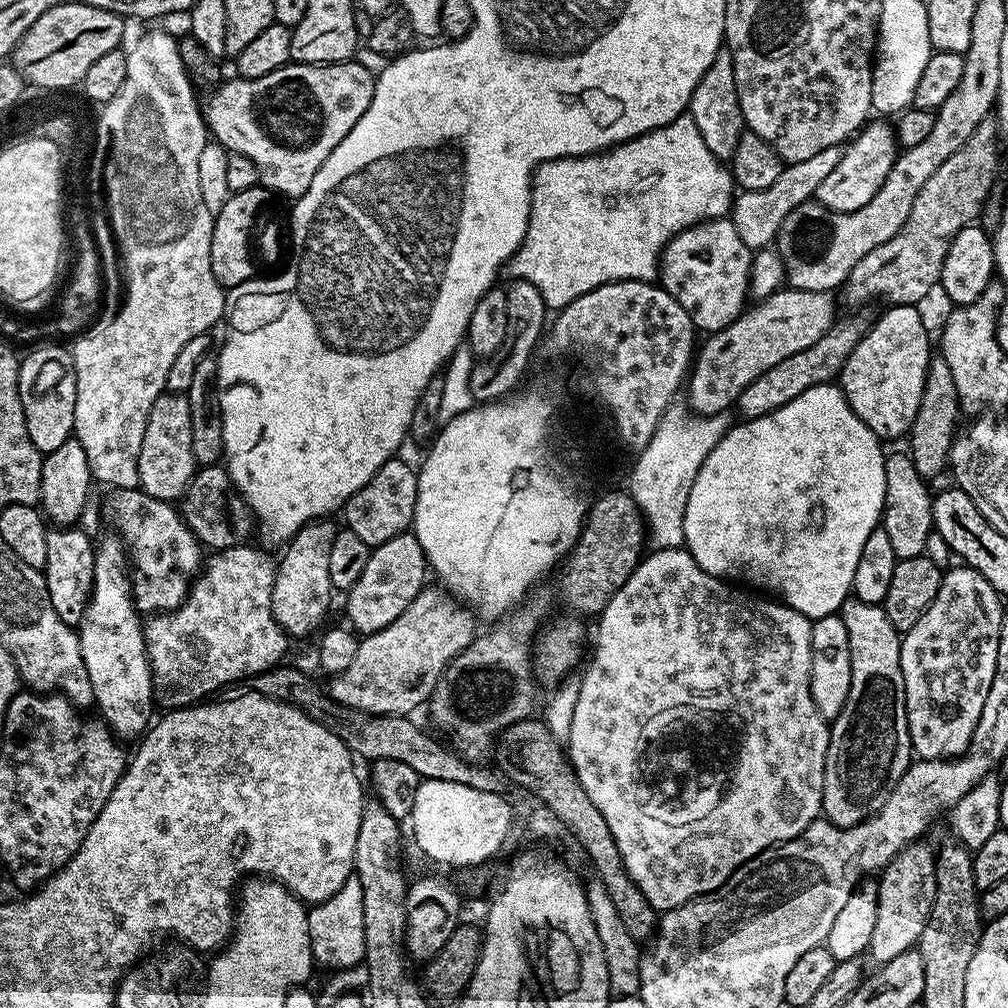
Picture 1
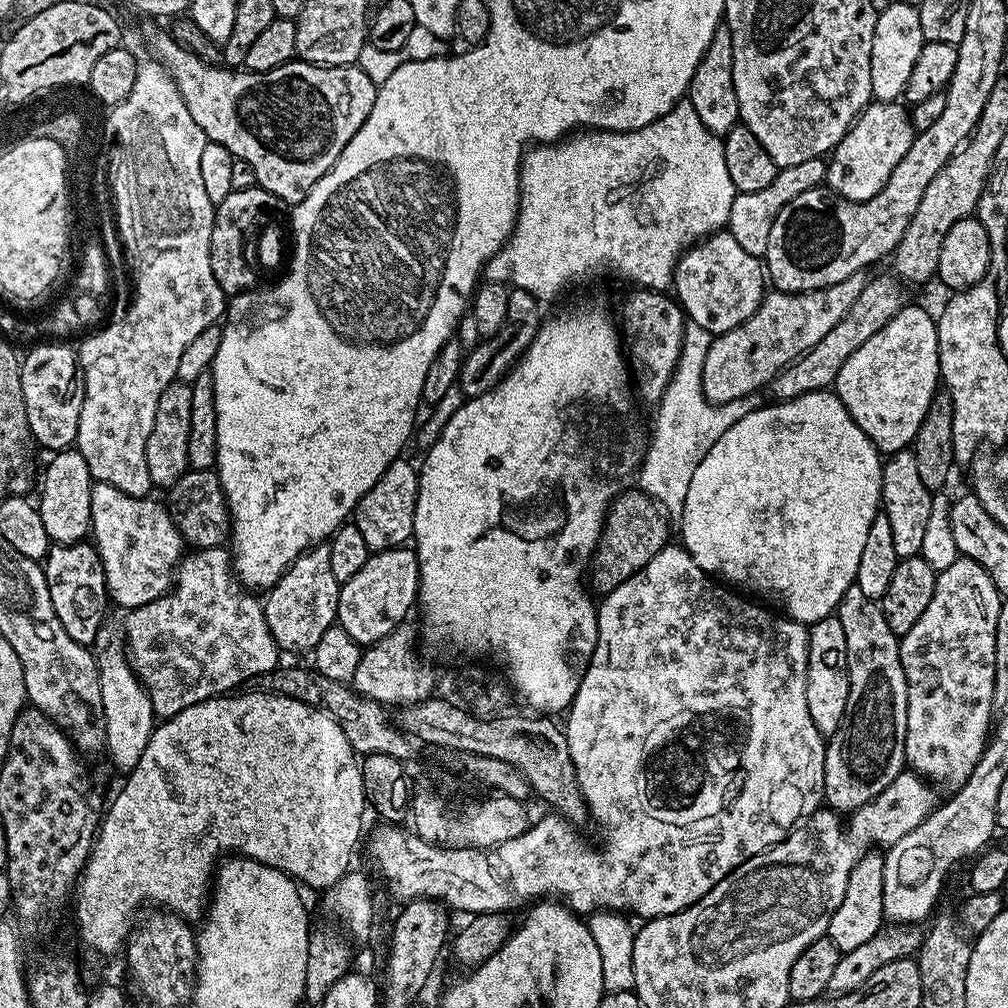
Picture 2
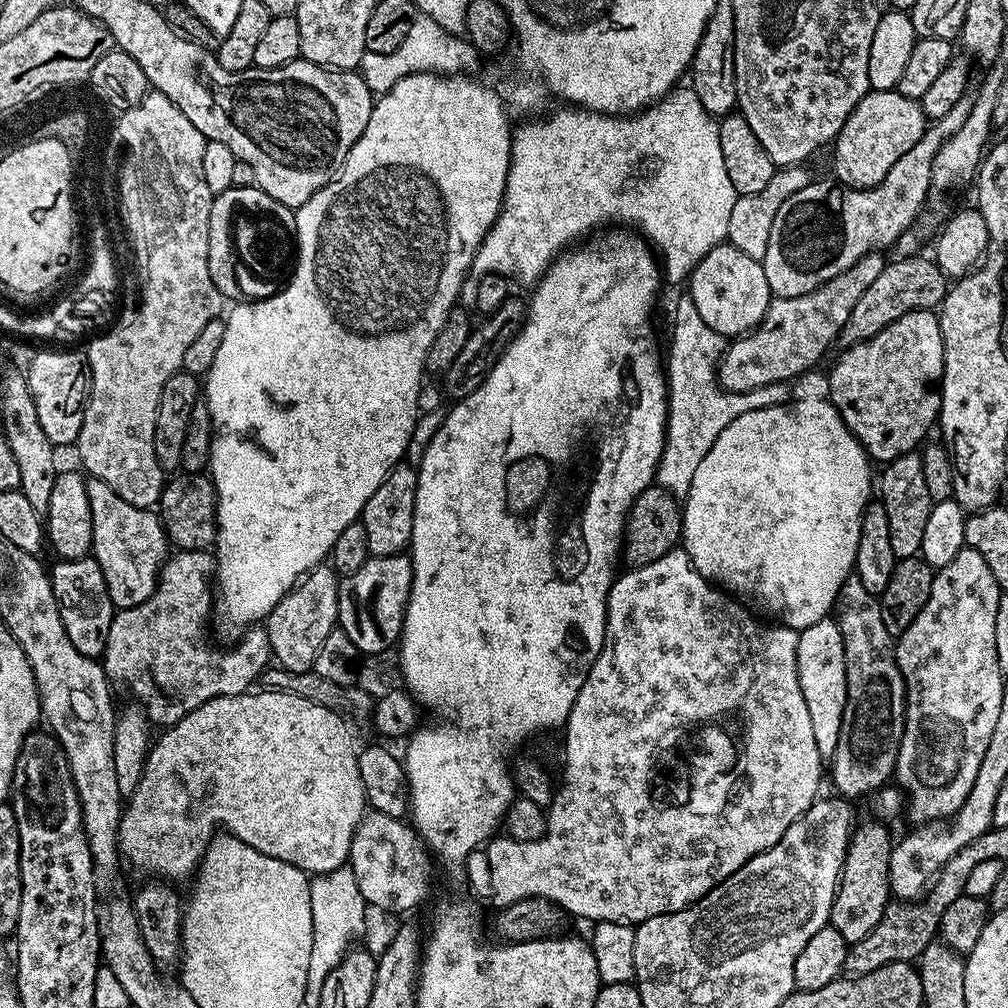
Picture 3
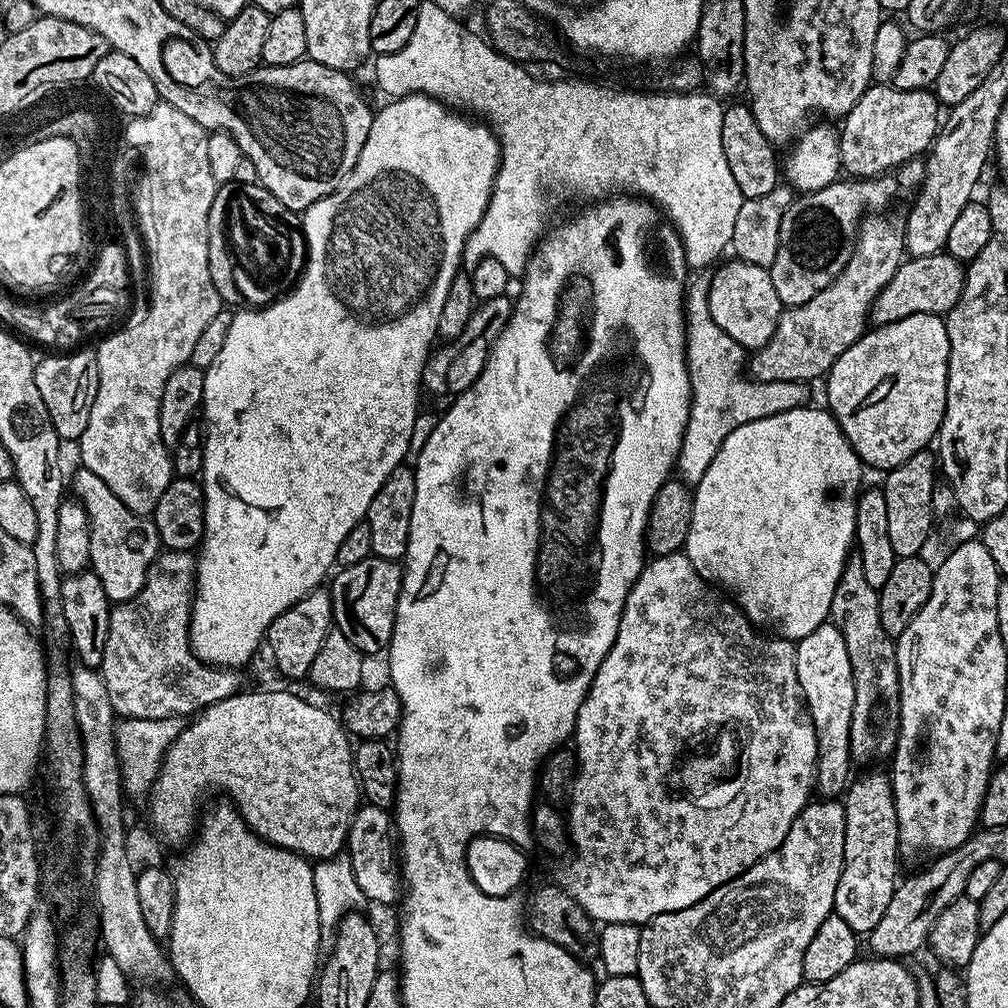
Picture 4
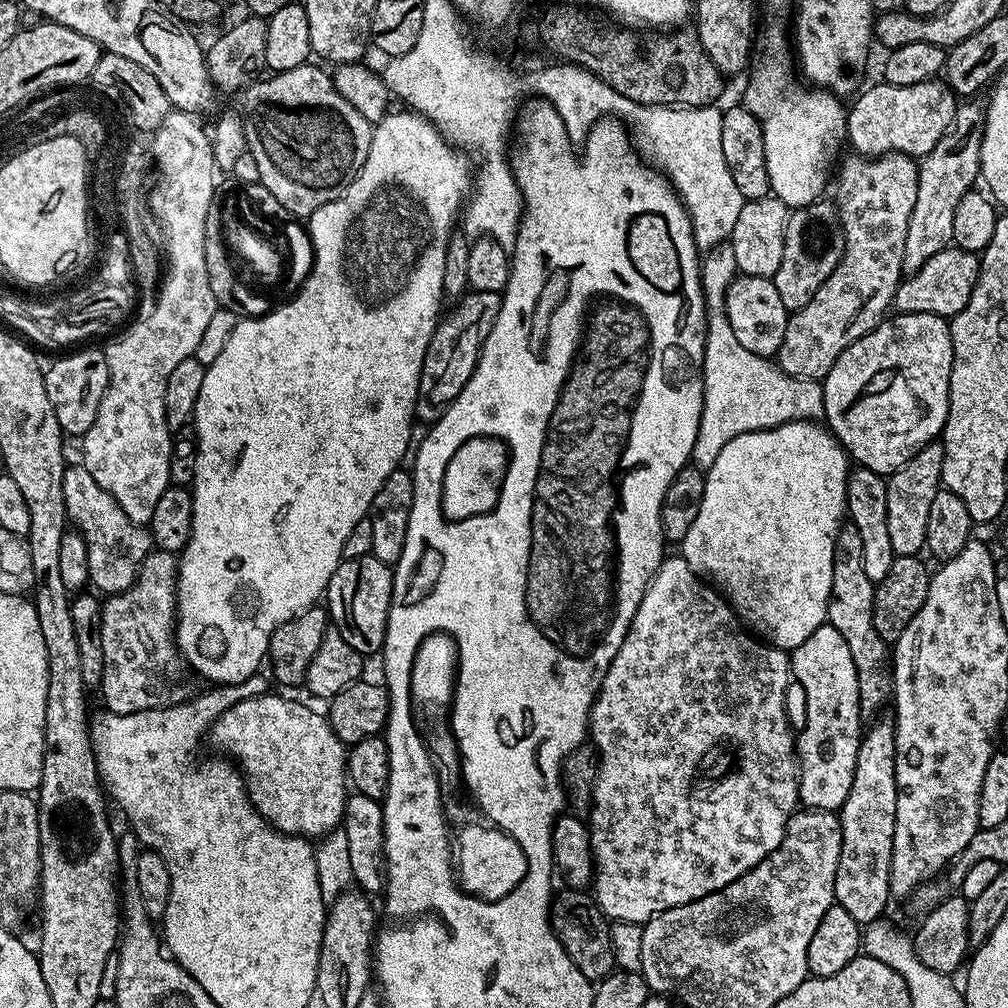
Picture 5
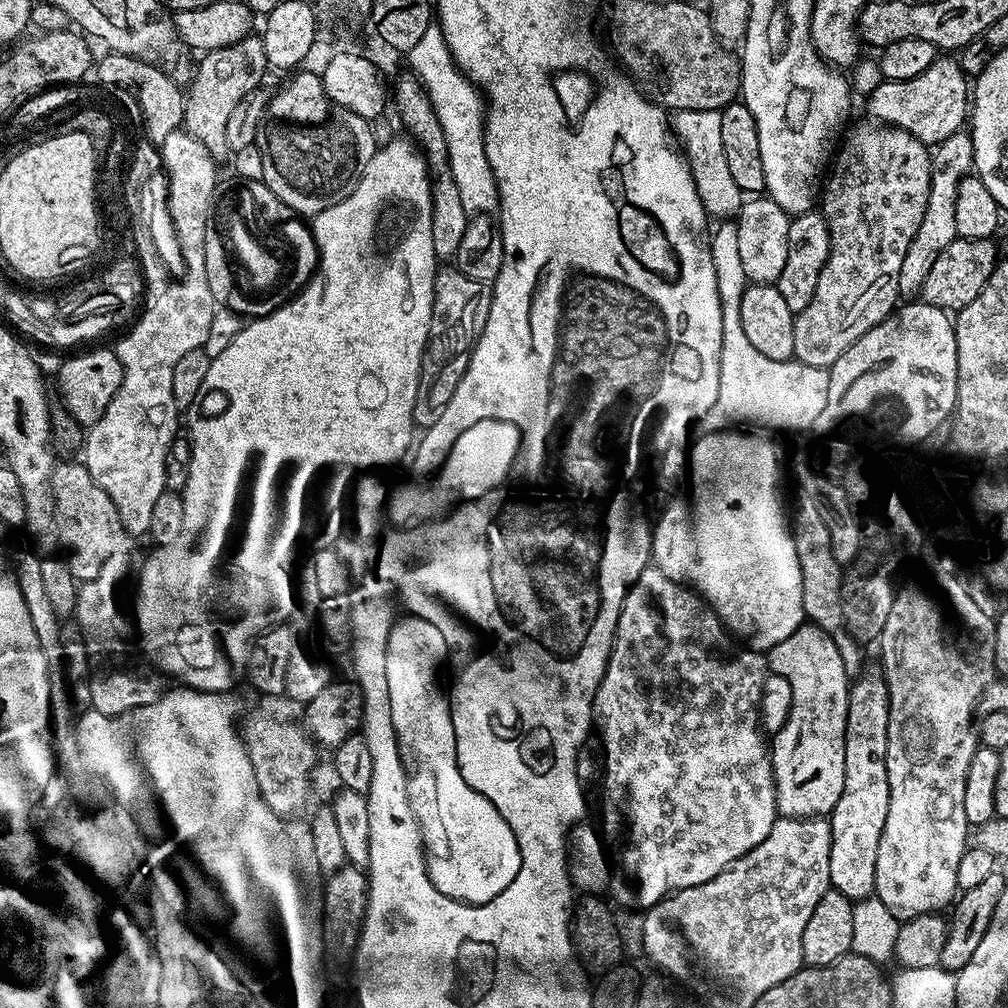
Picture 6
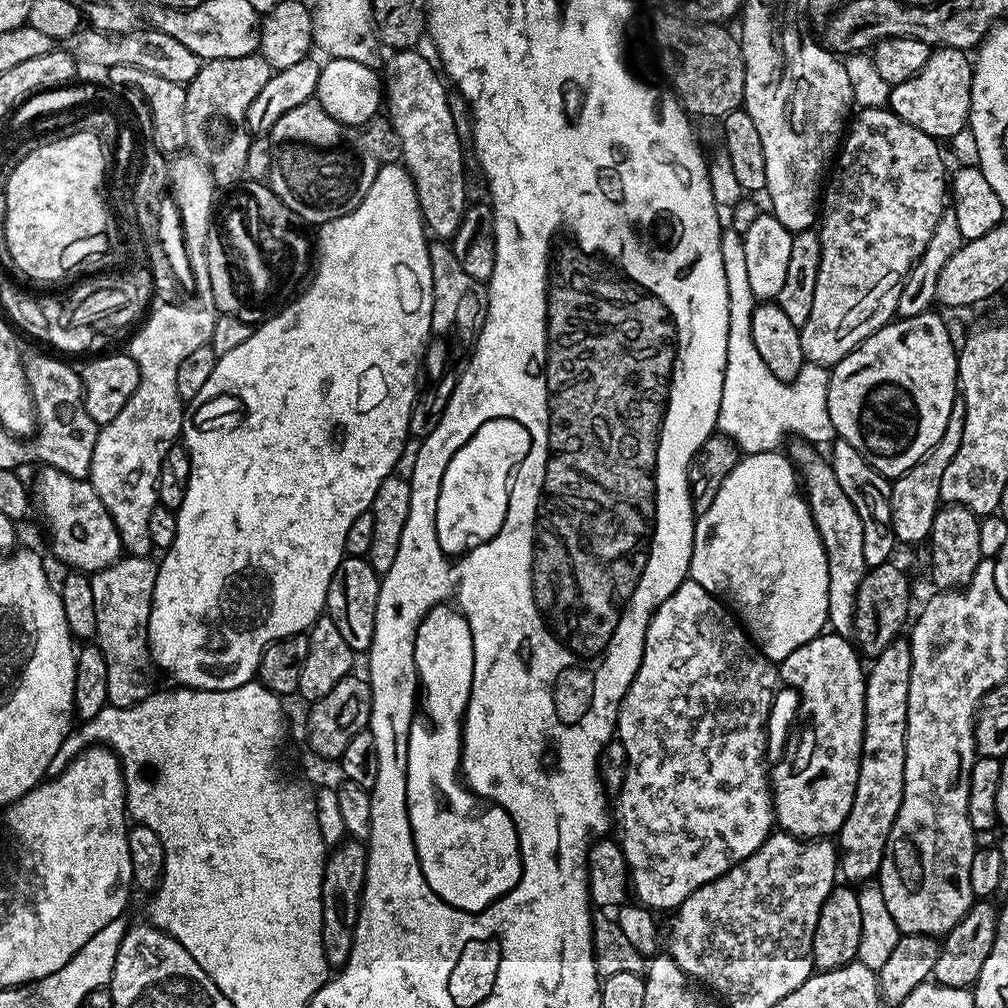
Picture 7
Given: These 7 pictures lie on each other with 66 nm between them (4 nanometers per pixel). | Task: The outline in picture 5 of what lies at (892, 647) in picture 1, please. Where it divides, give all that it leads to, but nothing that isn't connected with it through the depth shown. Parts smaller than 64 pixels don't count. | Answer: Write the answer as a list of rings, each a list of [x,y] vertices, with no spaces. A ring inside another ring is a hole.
[[[845,523],[836,533],[834,574],[828,602],[827,623],[832,624],[834,630],[838,630],[842,638],[846,638],[846,646],[850,646],[850,658],[854,658],[854,670],[858,674],[860,714],[864,718],[875,717],[881,711],[879,708],[887,700],[889,703],[893,699],[890,644],[881,638],[878,630],[874,630],[872,611],[875,597],[876,585],[870,582],[870,578],[866,578],[866,566],[862,562],[862,538],[853,524]]]

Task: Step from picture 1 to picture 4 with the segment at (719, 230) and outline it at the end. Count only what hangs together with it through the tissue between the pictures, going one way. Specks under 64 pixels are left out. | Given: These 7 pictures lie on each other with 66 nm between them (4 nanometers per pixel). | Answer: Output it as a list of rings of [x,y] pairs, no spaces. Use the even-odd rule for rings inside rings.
[[[728,259],[715,269],[716,273],[711,273],[708,282],[708,313],[712,321],[722,326],[730,338],[734,338],[734,342],[738,342],[745,350],[755,350],[770,342],[778,326],[782,311],[778,290],[774,290],[769,269],[754,266],[745,260]]]

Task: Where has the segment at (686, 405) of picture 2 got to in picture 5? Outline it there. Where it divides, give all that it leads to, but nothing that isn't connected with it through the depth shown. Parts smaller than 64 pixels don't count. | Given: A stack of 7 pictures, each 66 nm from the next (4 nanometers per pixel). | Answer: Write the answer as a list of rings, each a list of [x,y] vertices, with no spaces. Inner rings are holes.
[[[725,242],[707,249],[703,253],[700,265],[700,287],[704,289],[704,302],[706,305],[706,331],[704,334],[704,405],[702,418],[698,426],[698,438],[694,442],[692,460],[695,467],[707,470],[718,458],[722,446],[730,442],[743,432],[757,432],[763,428],[776,428],[791,420],[819,421],[824,415],[824,385],[819,380],[799,380],[786,374],[771,359],[754,354],[734,338],[734,330],[730,330],[730,322],[724,313],[724,299],[726,290],[736,279],[736,263],[734,262],[734,246]]]

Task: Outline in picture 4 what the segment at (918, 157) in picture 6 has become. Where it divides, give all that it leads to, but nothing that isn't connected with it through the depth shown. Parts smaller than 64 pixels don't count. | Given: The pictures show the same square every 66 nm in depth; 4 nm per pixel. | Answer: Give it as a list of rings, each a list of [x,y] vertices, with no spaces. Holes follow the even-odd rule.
[[[868,214],[860,221],[860,229],[856,232],[856,245],[850,254],[850,262],[836,277],[826,290],[814,294],[810,302],[802,302],[797,308],[785,307],[778,318],[778,326],[761,348],[755,349],[752,360],[751,379],[764,382],[809,382],[827,377],[828,371],[838,362],[838,358],[849,348],[859,336],[863,336],[870,320],[872,303],[878,294],[894,278],[898,266],[905,259],[904,225],[898,219],[891,220],[888,214]]]

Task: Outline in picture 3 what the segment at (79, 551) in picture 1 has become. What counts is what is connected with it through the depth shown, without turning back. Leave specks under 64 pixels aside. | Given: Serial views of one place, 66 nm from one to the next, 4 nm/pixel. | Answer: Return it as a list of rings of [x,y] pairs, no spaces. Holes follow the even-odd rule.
[[[91,554],[80,557],[77,560],[57,559],[55,563],[56,565],[50,568],[52,593],[60,611],[62,626],[66,630],[66,638],[70,638],[70,642],[74,642],[74,650],[78,650],[78,654],[93,658],[103,657],[106,650],[106,638],[110,638],[114,605],[110,594],[106,590],[106,578],[102,574],[102,566],[98,566],[95,556]]]

